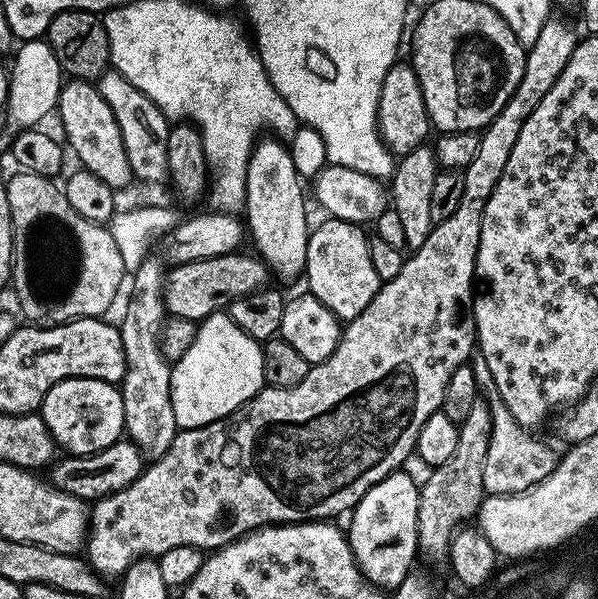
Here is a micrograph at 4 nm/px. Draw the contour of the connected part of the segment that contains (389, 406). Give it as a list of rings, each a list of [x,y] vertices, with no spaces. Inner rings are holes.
[[[549,17],[542,25],[542,33],[534,41],[534,45],[527,48],[524,56],[524,72],[522,81],[518,81],[518,89],[510,93],[510,101],[502,105],[498,117],[490,121],[483,131],[479,132],[478,153],[474,156],[474,161],[463,168],[462,174],[464,184],[462,185],[462,202],[458,204],[458,209],[454,209],[454,214],[446,217],[446,221],[433,226],[430,237],[413,252],[406,260],[402,270],[398,275],[390,280],[385,280],[380,287],[380,291],[375,295],[370,305],[358,313],[358,317],[347,320],[343,324],[340,332],[340,339],[332,355],[318,364],[309,366],[306,377],[298,381],[298,385],[293,387],[263,387],[253,399],[242,406],[234,413],[214,421],[210,425],[202,425],[198,429],[177,430],[173,439],[173,444],[160,459],[149,462],[141,471],[137,479],[129,487],[121,491],[115,491],[105,499],[95,500],[90,507],[90,518],[86,532],[86,562],[97,575],[107,577],[115,575],[120,577],[124,574],[132,563],[144,556],[158,557],[170,549],[179,547],[196,547],[199,551],[211,553],[218,547],[225,547],[227,543],[232,543],[240,539],[246,533],[250,533],[259,527],[271,527],[273,523],[307,523],[309,521],[328,521],[332,515],[340,515],[351,512],[356,502],[363,497],[378,481],[382,481],[392,471],[401,470],[405,466],[404,462],[411,456],[416,449],[416,438],[426,425],[426,421],[435,411],[440,410],[442,397],[446,393],[446,385],[450,381],[450,373],[454,369],[465,366],[474,355],[476,347],[476,322],[472,319],[472,296],[475,288],[476,258],[478,257],[478,237],[482,233],[482,213],[486,209],[486,201],[490,201],[490,193],[494,193],[494,185],[498,185],[498,177],[502,177],[502,169],[506,165],[506,160],[510,157],[510,149],[514,149],[514,141],[518,141],[518,133],[522,133],[522,125],[526,125],[526,117],[538,109],[538,101],[550,93],[554,81],[562,77],[562,69],[566,69],[566,61],[574,53],[578,42],[578,34],[564,19]],[[462,219],[468,228],[464,231],[464,239],[452,239],[452,226],[459,224]]]

